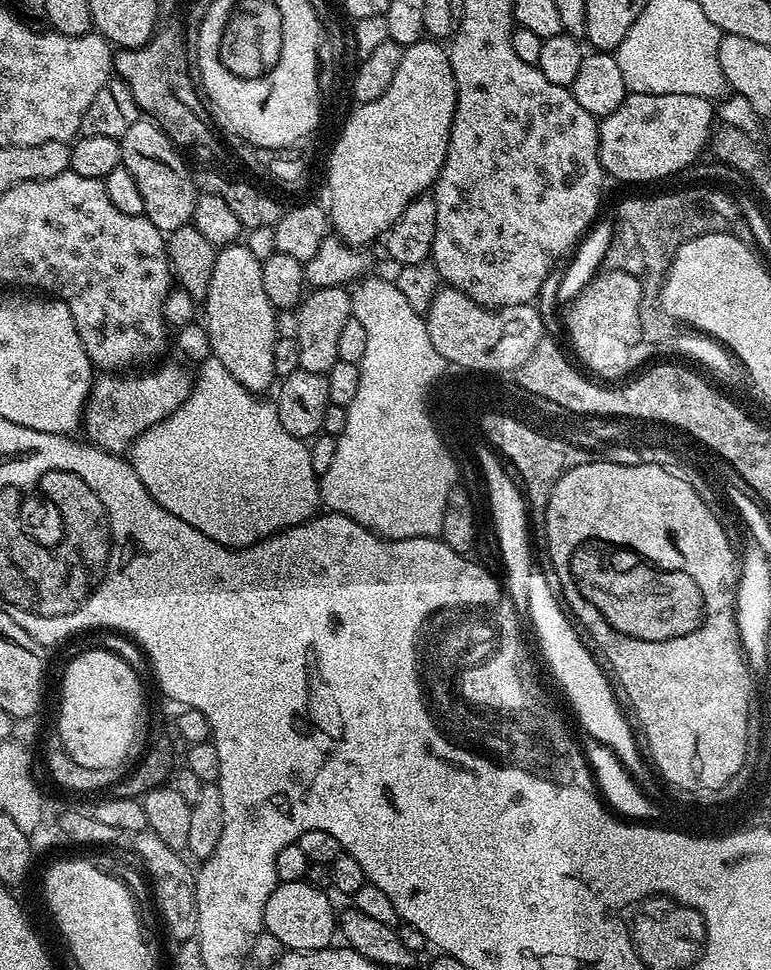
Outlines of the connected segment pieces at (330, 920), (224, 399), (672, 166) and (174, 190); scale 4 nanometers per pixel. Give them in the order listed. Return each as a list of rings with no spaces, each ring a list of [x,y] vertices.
[[[307,879],[299,880],[298,882],[286,882],[285,884],[277,883],[275,887],[272,889],[272,893],[270,894],[270,898],[266,898],[266,910],[264,911],[264,932],[267,935],[272,935],[274,939],[277,940],[278,943],[281,944],[281,949],[287,950],[289,952],[317,952],[318,950],[322,950],[323,948],[329,947],[333,943],[333,938],[337,935],[337,917],[338,912],[337,909],[332,909],[332,900],[327,896],[326,893],[323,892],[320,888],[315,888],[314,885],[308,884],[309,881]]]
[[[209,358],[197,368],[200,369],[195,369],[192,392],[186,402],[162,422],[146,429],[132,444],[130,463],[142,478],[142,486],[174,518],[190,522],[194,530],[202,530],[206,538],[227,548],[248,548],[267,536],[311,520],[322,501],[320,481],[314,466],[310,466],[308,444],[294,434],[286,434],[275,403],[246,390],[222,362]]]
[[[633,92],[624,97],[622,106],[614,114],[603,117],[600,125],[600,161],[605,173],[624,184],[648,184],[651,180],[664,180],[676,176],[688,168],[709,147],[712,124],[713,101],[694,94],[642,94]]]
[[[141,118],[134,122],[134,126],[130,126],[130,130],[126,130],[119,142],[121,165],[130,170],[134,183],[138,185],[138,194],[142,194],[143,215],[147,220],[154,222],[154,226],[158,226],[158,230],[165,234],[178,230],[178,226],[190,224],[198,189],[193,173],[188,173],[180,157],[183,155],[171,138],[154,121]]]

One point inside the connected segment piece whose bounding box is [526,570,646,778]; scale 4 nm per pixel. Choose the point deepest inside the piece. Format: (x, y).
(598, 712)

